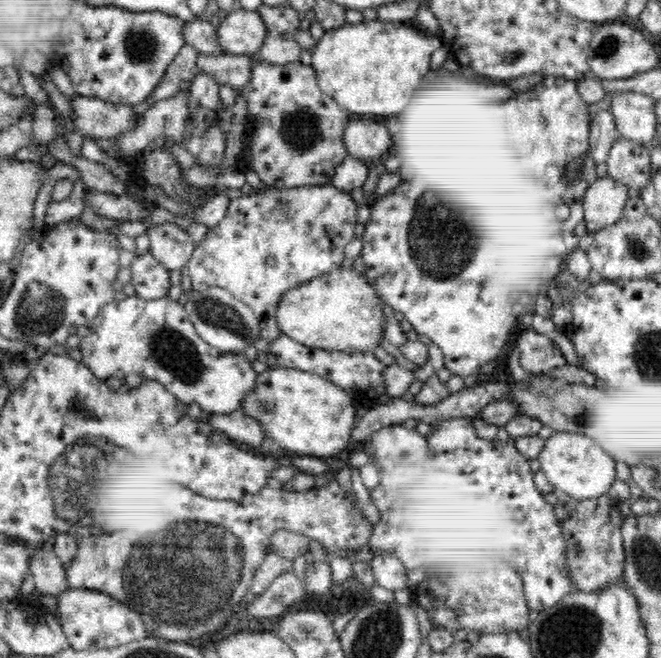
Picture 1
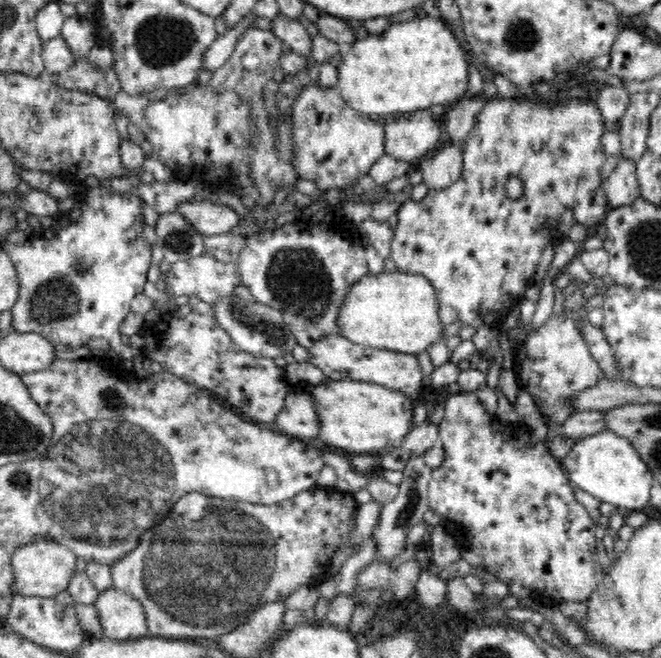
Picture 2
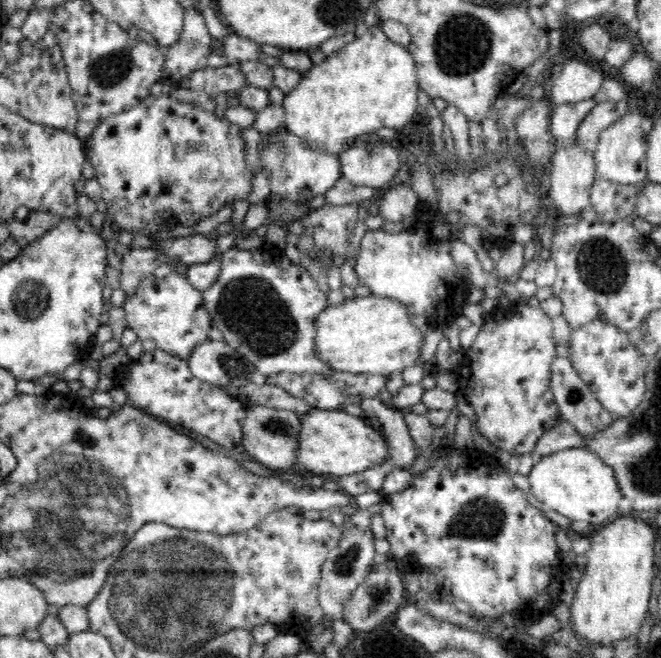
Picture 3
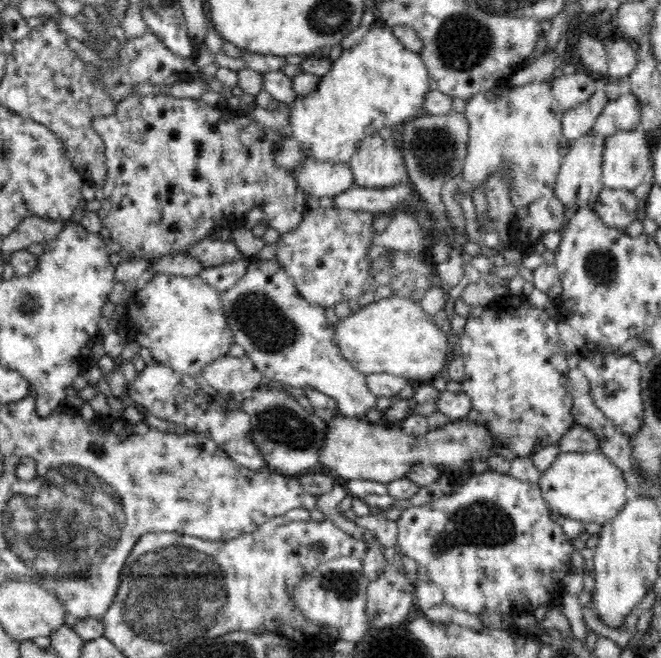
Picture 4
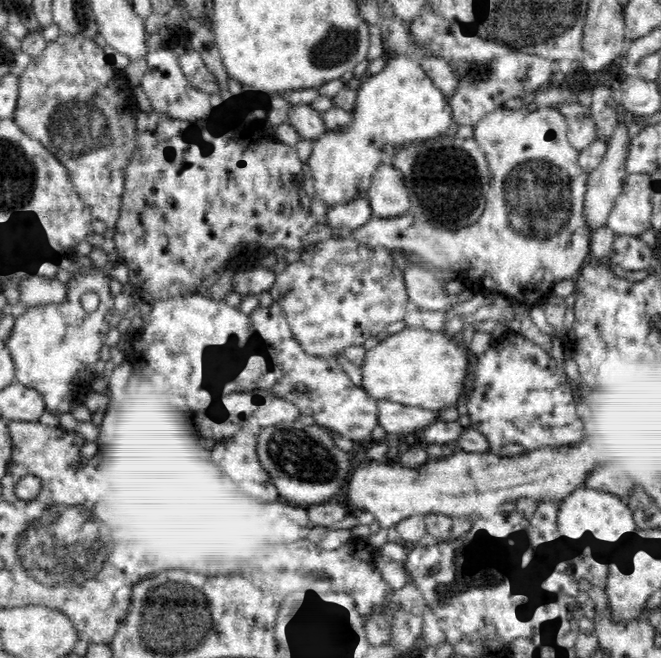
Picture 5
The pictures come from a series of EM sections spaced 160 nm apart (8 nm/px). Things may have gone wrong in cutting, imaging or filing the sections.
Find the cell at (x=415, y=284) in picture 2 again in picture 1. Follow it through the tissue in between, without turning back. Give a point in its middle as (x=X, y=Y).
(x=341, y=310)

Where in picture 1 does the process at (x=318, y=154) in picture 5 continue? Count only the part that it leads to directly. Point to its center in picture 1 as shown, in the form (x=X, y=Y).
(x=374, y=67)

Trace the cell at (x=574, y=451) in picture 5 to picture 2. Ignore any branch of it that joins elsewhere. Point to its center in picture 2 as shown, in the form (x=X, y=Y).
(x=363, y=418)

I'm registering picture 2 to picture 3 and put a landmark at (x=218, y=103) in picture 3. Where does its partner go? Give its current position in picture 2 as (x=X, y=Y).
(x=276, y=79)

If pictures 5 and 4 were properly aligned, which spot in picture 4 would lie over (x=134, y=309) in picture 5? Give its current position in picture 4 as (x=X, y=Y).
(x=129, y=287)

